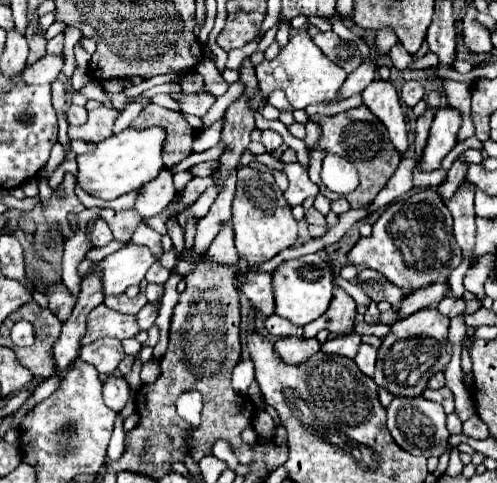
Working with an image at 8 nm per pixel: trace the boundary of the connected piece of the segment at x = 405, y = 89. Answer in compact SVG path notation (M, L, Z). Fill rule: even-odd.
M416 80L406 82L406 84L402 86L402 90L400 90L400 98L402 98L402 102L404 102L408 108L414 108L414 106L422 100L422 96L424 96L424 86L422 86L420 82L416 82Z

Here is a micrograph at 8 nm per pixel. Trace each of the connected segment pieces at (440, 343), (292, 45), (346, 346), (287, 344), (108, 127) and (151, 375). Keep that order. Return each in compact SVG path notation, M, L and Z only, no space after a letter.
M424 308L406 320L394 322L378 350L374 382L380 388L386 388L392 396L420 396L428 388L428 380L442 372L450 362L452 346L448 340L448 328L450 320L436 308Z
M298 32L296 36L292 36L286 48L282 48L282 52L272 62L264 60L256 68L256 76L264 96L270 96L276 88L282 88L292 108L300 110L308 108L310 104L340 100L340 86L346 80L346 72L338 64L334 64L328 56L322 54L322 50L312 42L308 32Z
M356 332L344 334L344 336L332 336L326 344L322 344L322 352L340 354L346 358L354 358L360 348L360 336Z
M288 336L280 338L276 342L276 352L286 364L302 364L308 360L312 354L320 350L320 344L316 338L298 338L298 336Z
M94 108L88 110L88 122L84 126L68 128L70 140L84 140L84 142L100 142L112 134L114 120L118 118L118 110L114 108Z
M152 358L142 368L142 382L146 382L146 384L154 382L158 378L158 374L160 374L160 362L156 358Z

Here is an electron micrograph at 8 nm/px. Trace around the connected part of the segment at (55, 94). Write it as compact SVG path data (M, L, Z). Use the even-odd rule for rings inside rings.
M56 80L56 82L52 84L52 104L54 104L54 108L58 110L58 114L64 112L64 104L66 104L66 86L64 86L60 80Z

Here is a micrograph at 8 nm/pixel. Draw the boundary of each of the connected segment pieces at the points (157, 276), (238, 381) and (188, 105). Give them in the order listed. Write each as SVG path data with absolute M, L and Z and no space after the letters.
M155 262L147 271L149 274L147 282L156 284L165 284L170 277L171 271L164 268L160 263Z
M240 360L234 368L234 376L232 376L232 386L236 388L236 392L240 394L248 394L248 386L254 380L254 364L252 360Z
M182 94L178 98L178 104L180 104L180 112L182 114L194 114L194 116L204 116L206 114L206 94Z

